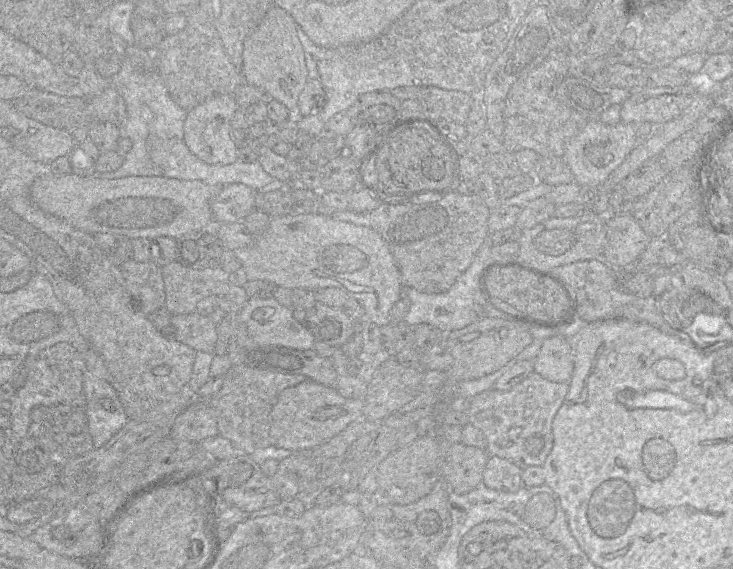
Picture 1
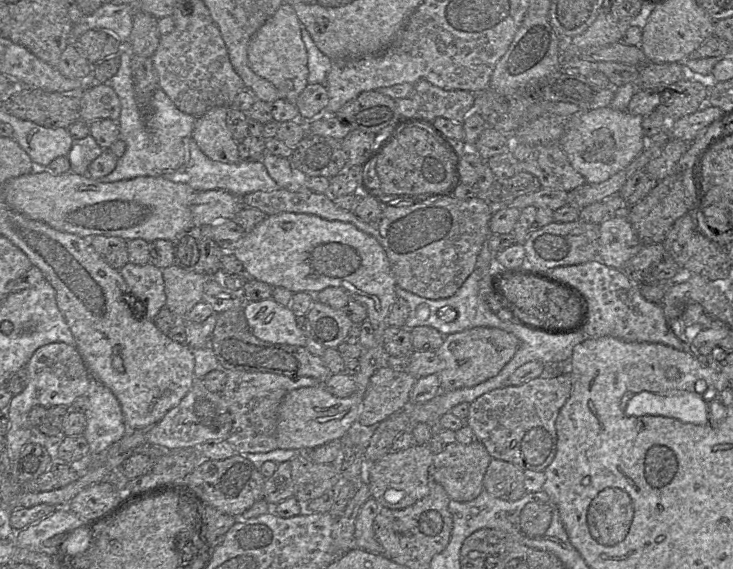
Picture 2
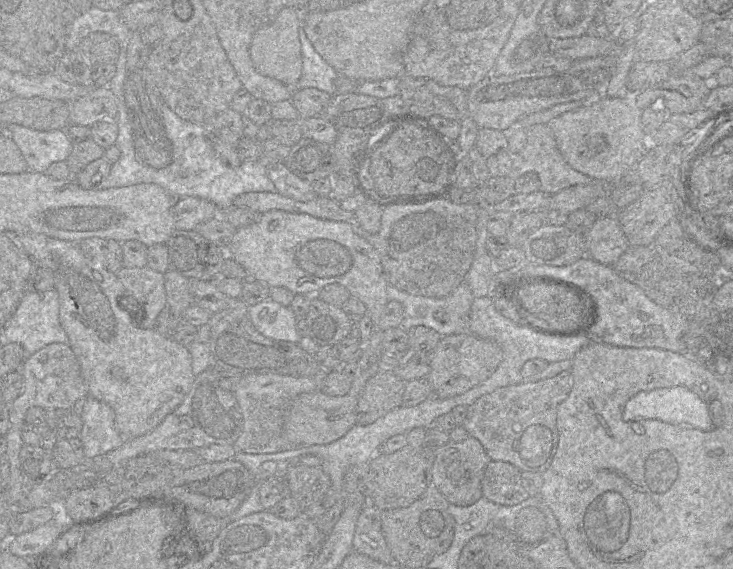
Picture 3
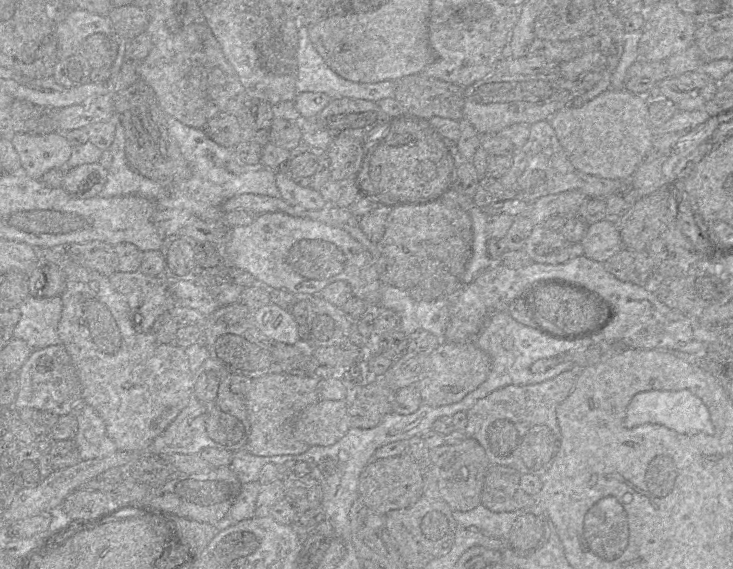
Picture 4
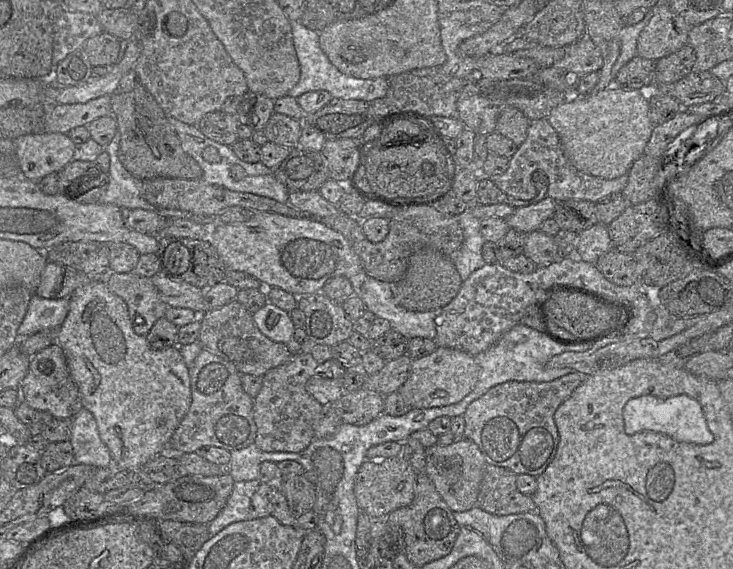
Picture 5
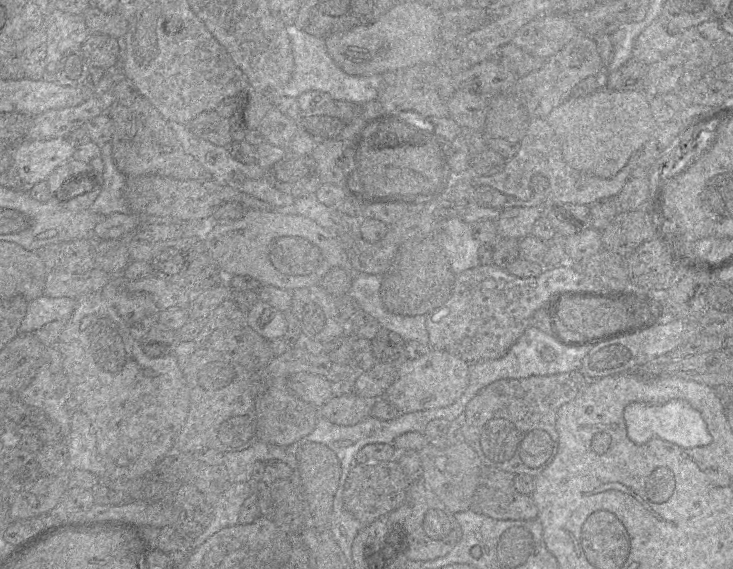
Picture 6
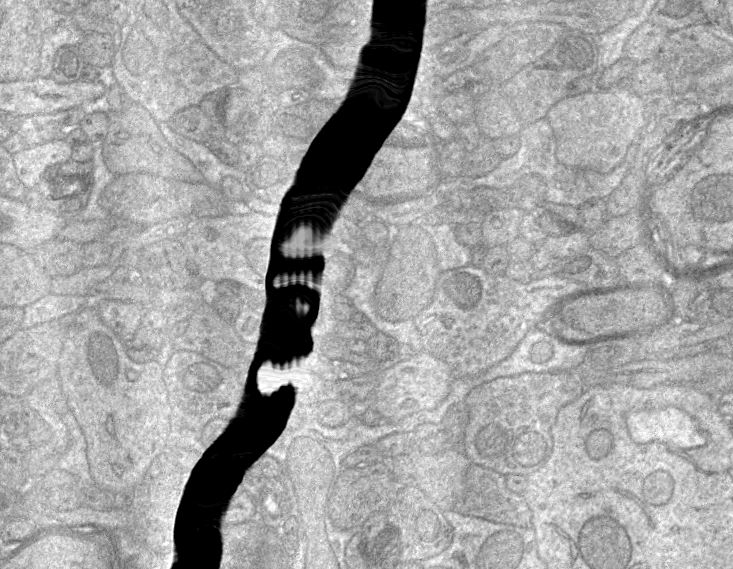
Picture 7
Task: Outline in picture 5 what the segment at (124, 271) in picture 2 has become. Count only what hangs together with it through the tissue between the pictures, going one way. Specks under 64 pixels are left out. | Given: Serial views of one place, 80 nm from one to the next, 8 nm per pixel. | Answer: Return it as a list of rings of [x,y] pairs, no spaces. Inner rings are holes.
[[[130,272],[109,273],[105,279],[108,288],[126,302],[135,333],[143,336],[165,316],[168,308],[151,278]],[[138,315],[144,318],[143,324],[135,323]]]

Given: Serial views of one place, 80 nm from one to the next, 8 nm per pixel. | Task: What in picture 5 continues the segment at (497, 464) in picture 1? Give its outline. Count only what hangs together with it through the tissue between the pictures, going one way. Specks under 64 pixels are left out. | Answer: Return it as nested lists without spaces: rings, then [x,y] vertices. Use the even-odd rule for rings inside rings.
[[[487,464],[477,499],[477,506],[494,515],[509,515],[536,511],[532,496],[521,493],[517,488],[517,475],[511,470]]]

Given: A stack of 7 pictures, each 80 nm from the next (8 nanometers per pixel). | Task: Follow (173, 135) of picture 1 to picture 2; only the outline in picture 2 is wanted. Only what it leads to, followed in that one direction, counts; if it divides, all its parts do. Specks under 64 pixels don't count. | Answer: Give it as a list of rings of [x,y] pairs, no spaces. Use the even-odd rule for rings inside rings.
[[[124,48],[118,57],[118,72],[108,83],[120,100],[121,112],[117,124],[120,140],[125,142],[126,149],[124,155],[118,159],[115,169],[98,179],[100,182],[111,183],[139,176],[162,177],[172,182],[188,184],[196,192],[225,190],[238,197],[280,188],[268,174],[262,161],[226,164],[209,159],[192,136],[196,118],[180,111],[161,88],[156,90],[148,106],[141,107],[134,91],[132,54]]]

